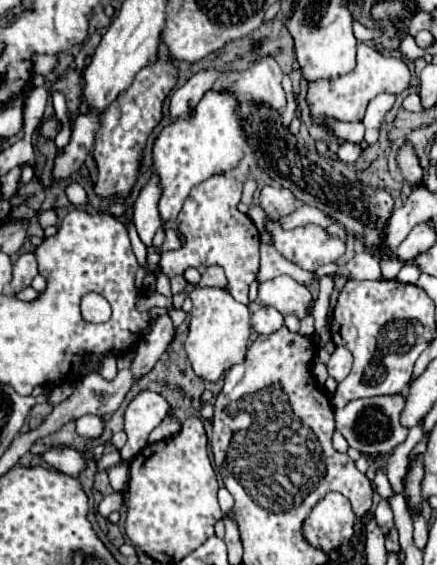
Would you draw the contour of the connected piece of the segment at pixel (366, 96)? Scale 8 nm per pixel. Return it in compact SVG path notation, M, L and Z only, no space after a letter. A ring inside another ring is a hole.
M360 42L356 46L356 68L334 80L318 80L308 86L308 104L312 106L312 118L320 124L322 116L332 116L344 122L356 122L364 118L366 106L382 92L400 94L410 84L410 70L398 58L384 58L370 44Z

